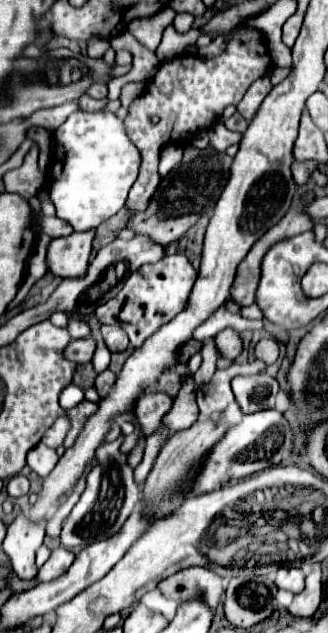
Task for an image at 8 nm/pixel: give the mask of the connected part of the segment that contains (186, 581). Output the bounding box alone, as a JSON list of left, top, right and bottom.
[158,567,224,611]

